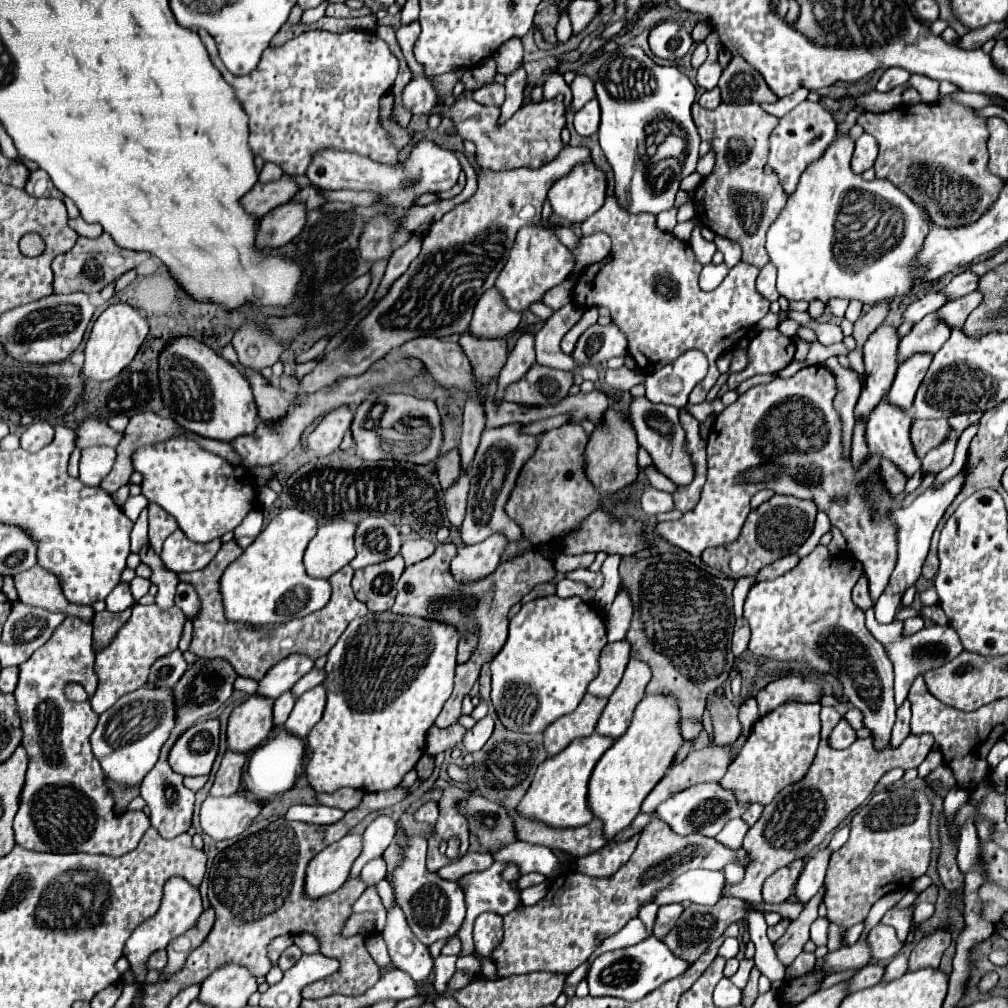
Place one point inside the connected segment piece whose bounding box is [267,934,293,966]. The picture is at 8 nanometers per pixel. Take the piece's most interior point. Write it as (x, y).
(277, 945)

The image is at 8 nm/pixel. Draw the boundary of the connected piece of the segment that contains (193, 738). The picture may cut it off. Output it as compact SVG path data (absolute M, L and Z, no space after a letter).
M209 718L191 726L175 742L169 764L183 776L209 774L219 750L219 720Z

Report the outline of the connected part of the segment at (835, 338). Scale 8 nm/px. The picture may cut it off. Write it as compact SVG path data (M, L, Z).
M791 310L789 316L791 316L791 320L799 322L801 326L811 328L811 330L817 334L817 340L819 340L823 346L831 346L831 344L843 340L843 330L841 330L841 326L821 324L821 322L813 320L809 314L801 314L801 312L795 312L795 310Z

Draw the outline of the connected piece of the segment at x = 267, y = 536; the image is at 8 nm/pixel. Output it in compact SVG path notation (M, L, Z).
M287 508L277 514L253 540L253 544L225 568L221 576L219 590L227 620L249 626L267 626L303 618L315 610L321 610L331 598L331 586L327 580L311 578L301 560L315 532L317 522L313 522L313 518L301 510Z

